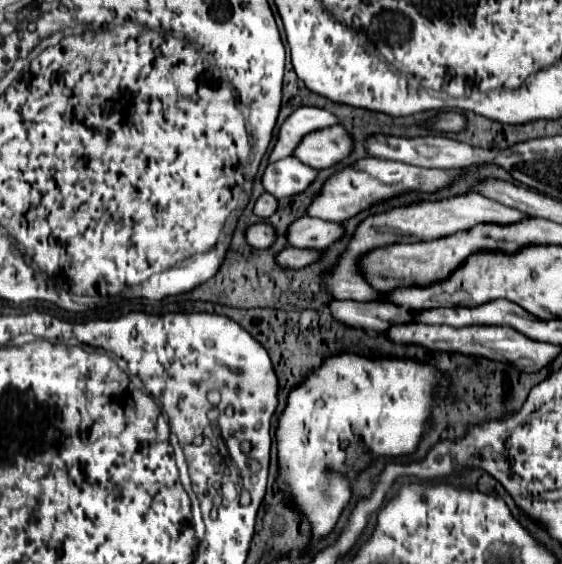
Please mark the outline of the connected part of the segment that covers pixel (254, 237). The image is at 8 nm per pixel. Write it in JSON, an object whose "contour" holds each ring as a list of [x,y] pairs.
{"contour":[[[255,224],[247,230],[247,242],[255,248],[271,248],[275,244],[275,228],[271,224]]]}

